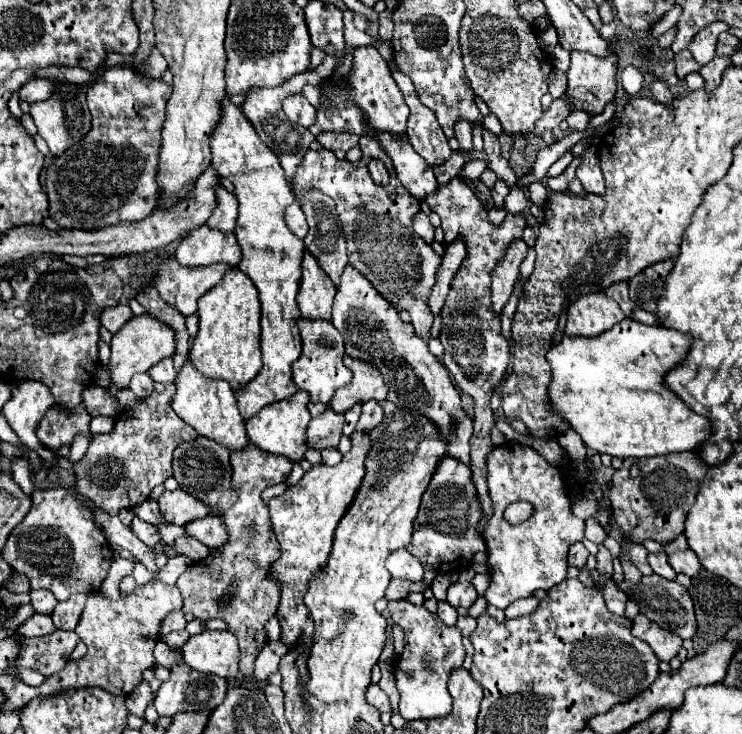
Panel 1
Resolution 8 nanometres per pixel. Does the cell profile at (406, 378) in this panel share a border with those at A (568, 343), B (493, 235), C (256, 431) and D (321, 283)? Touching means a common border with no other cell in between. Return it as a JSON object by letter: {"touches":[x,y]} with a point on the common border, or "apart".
{"A":"apart","B":{"touches":[469,442]},"C":"apart","D":{"touches":[332,303]}}

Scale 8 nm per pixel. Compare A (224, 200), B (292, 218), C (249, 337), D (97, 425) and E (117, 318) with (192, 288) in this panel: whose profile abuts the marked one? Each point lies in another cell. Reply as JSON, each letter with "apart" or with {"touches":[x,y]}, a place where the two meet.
{"A":"apart","B":"apart","C":{"touches":[210,289]},"D":"apart","E":"apart"}

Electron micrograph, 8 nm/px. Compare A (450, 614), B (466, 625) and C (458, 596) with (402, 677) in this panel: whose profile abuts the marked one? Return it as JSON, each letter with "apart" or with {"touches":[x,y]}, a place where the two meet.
{"A":{"touches":[442,621]},"B":{"touches":[459,630]},"C":"apart"}

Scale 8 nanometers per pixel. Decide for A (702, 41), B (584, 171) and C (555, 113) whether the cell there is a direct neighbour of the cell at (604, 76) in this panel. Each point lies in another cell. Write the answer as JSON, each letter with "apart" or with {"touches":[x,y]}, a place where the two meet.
{"A":"apart","B":"apart","C":{"touches":[569,99]}}

